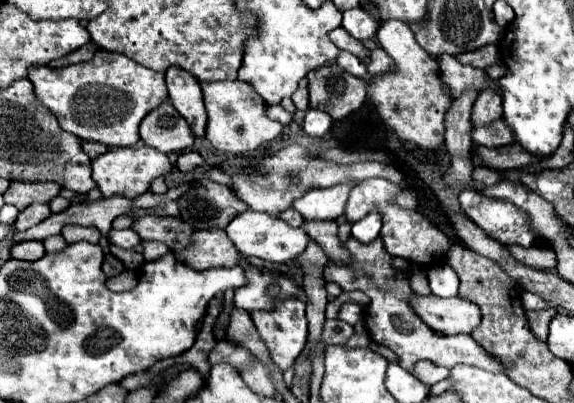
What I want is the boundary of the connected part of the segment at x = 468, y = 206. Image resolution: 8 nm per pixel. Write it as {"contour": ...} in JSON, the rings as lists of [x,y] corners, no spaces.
{"contour":[[[463,190],[459,194],[461,210],[481,228],[485,234],[505,246],[533,246],[535,234],[529,230],[529,218],[519,212],[511,202],[483,198],[475,190]]]}

